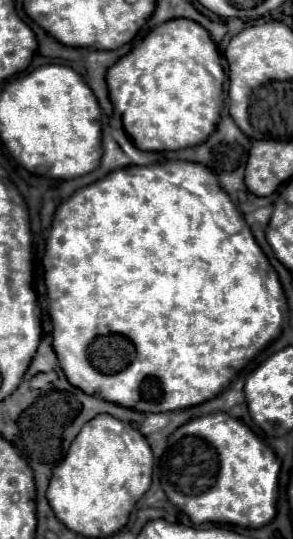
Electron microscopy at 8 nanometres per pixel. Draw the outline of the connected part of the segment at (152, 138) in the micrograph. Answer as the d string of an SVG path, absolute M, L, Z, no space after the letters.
M169 19L155 27L107 71L112 117L121 119L128 137L141 151L166 153L199 145L213 133L219 121L226 78L221 54L209 33L197 21Z

